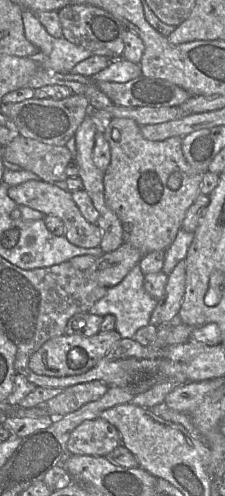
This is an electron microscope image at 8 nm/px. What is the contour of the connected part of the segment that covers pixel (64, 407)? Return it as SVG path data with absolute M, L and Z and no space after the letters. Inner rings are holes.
M90 381L73 385L48 400L43 406L51 417L62 417L83 405L100 399L108 390L102 381Z

